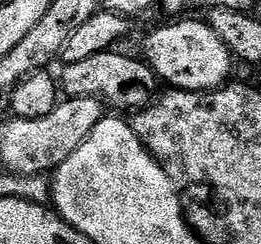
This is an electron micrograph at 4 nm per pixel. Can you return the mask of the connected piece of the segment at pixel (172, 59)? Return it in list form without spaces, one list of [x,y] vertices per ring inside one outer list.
[[[178,18],[175,24],[170,24],[167,28],[158,28],[150,37],[144,40],[144,59],[147,64],[149,64],[151,70],[154,72],[155,76],[158,77],[159,81],[163,85],[169,86],[171,89],[177,90],[179,92],[213,92],[216,88],[221,88],[231,79],[230,76],[230,64],[232,65],[232,57],[228,46],[224,46],[224,42],[220,42],[220,38],[214,30],[209,26],[209,23],[205,19],[202,20],[182,20],[186,18]]]

